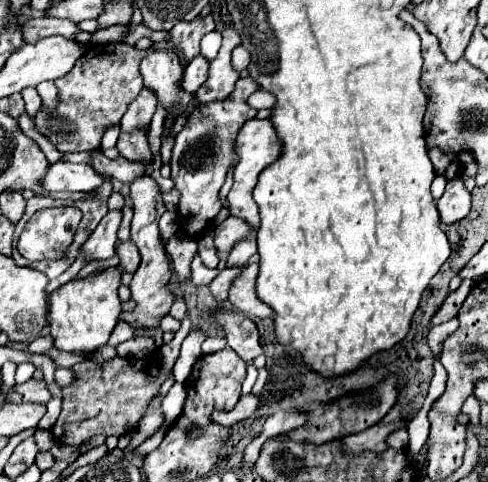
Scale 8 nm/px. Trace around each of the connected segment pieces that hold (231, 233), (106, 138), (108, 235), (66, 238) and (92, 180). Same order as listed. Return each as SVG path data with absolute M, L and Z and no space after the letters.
M229 215L221 225L215 227L215 249L221 253L229 253L235 245L235 239L241 239L249 233L253 231L247 223L241 223L241 219Z
M113 125L113 127L109 127L109 131L105 131L105 135L103 135L101 149L115 147L115 143L117 143L117 139L119 139L119 133L121 133L121 127L119 127L119 125Z
M109 211L103 221L97 225L93 235L83 247L85 263L97 261L97 259L111 259L115 255L115 241L117 241L117 229L121 223L121 211Z
M53 207L37 211L25 225L17 249L29 261L59 259L73 243L81 211L77 207Z
M53 163L49 165L41 185L45 191L81 191L89 193L103 183L103 177L95 173L91 165L75 165L75 163Z

